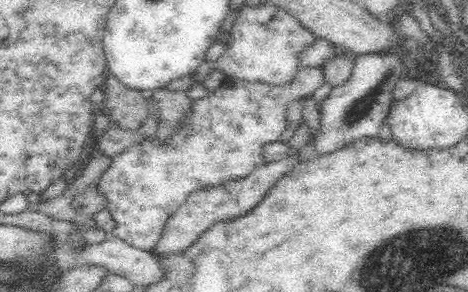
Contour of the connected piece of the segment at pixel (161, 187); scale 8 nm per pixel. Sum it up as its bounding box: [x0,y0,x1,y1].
[99,67,324,250]

